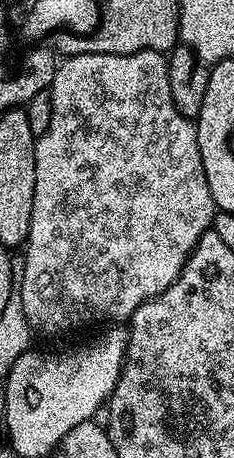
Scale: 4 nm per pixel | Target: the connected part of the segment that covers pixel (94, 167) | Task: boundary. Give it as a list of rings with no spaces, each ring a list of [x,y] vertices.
[[[141,50],[135,54],[71,54],[59,65],[49,92],[52,96],[52,124],[48,124],[48,132],[37,135],[34,143],[36,196],[32,196],[32,224],[24,243],[26,263],[20,284],[24,316],[31,331],[38,333],[39,330],[42,334],[66,334],[69,330],[86,330],[89,326],[129,323],[140,304],[151,302],[178,279],[200,236],[211,229],[216,207],[212,192],[208,192],[208,180],[200,160],[198,127],[179,112],[176,104],[172,104],[172,90],[168,88],[168,58],[156,50]]]

